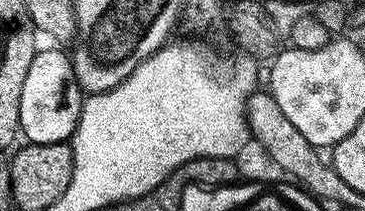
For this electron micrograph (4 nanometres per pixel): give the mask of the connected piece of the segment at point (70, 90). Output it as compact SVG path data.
M55 48L59 50L41 50L38 49L34 53L33 59L31 60L31 68L27 68L27 80L23 84L23 92L21 93L21 103L19 104L19 116L21 117L21 125L19 127L20 133L22 135L26 134L28 141L30 143L37 143L39 145L51 145L53 142L66 142L68 143L73 137L73 133L77 130L77 121L81 115L81 104L83 101L83 91L79 83L77 83L77 77L73 74L73 63L71 61L70 55L65 55L64 49Z

